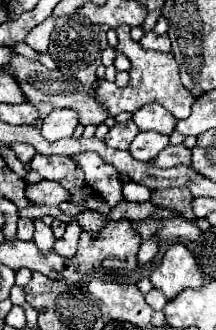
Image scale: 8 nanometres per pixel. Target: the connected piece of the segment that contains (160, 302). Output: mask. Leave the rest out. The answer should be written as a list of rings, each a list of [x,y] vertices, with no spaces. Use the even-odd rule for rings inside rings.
[[[152,289],[152,291],[146,295],[146,303],[148,303],[152,309],[156,309],[156,311],[162,311],[162,309],[164,309],[164,305],[166,305],[168,301],[166,301],[164,293],[160,293],[158,289]]]

